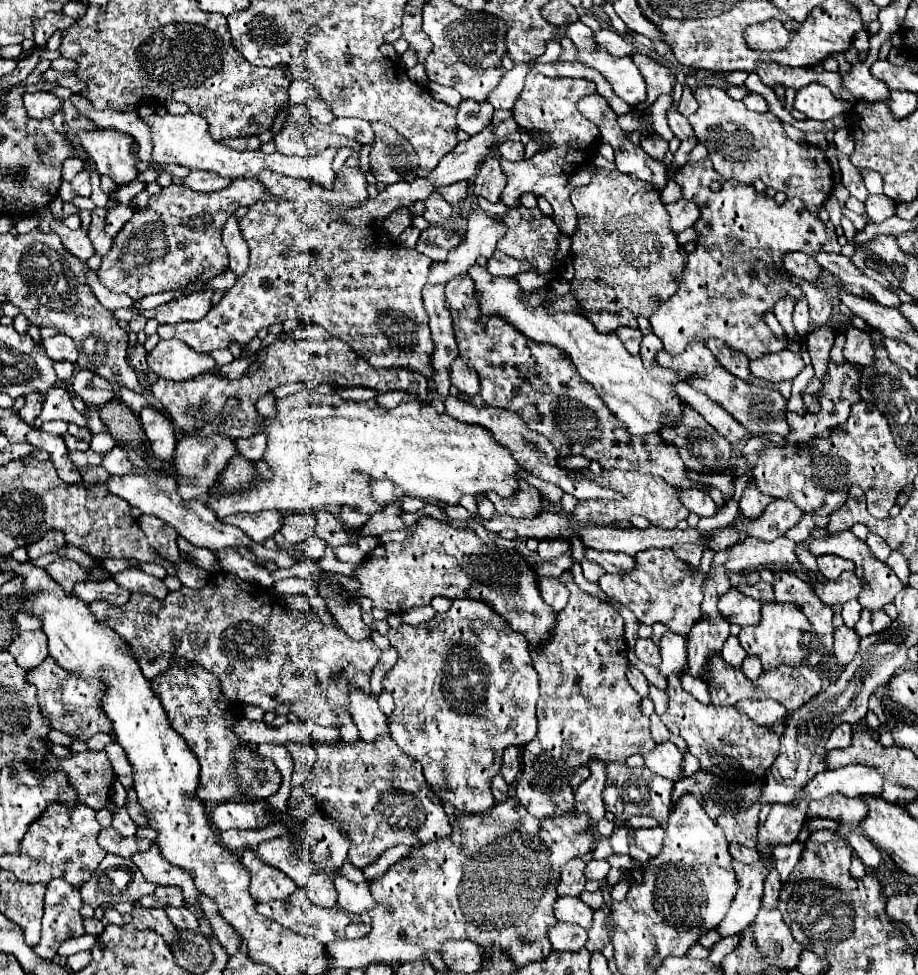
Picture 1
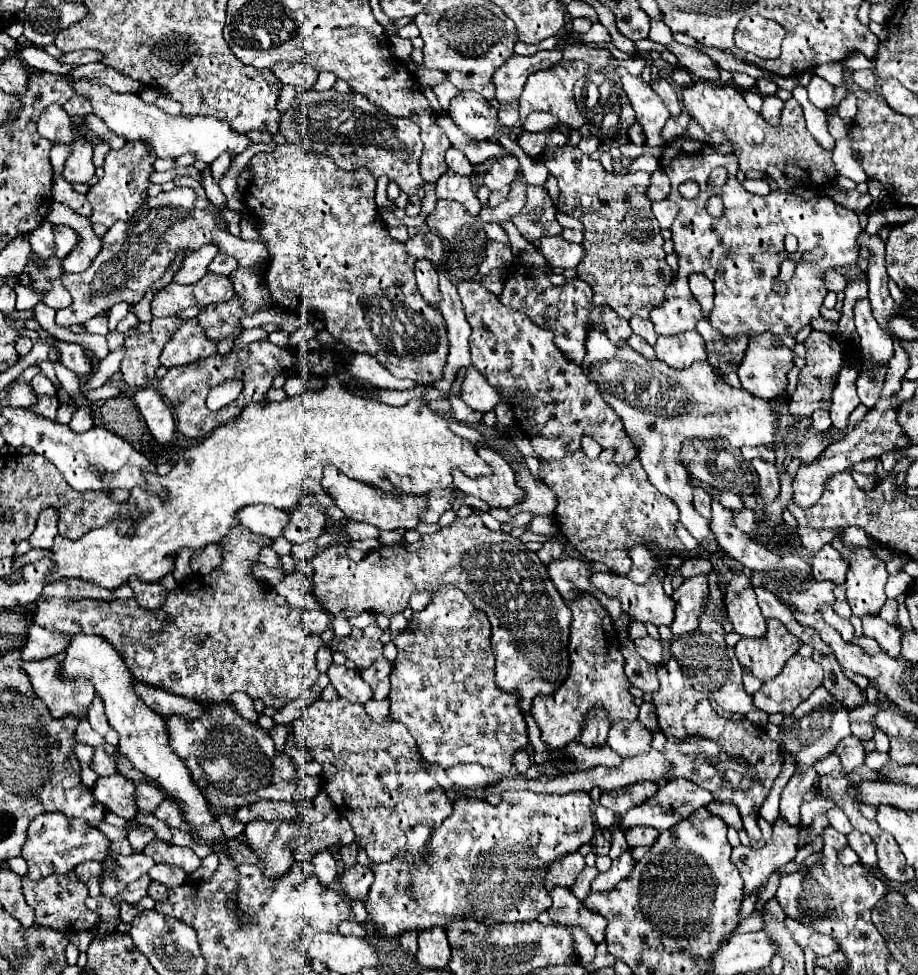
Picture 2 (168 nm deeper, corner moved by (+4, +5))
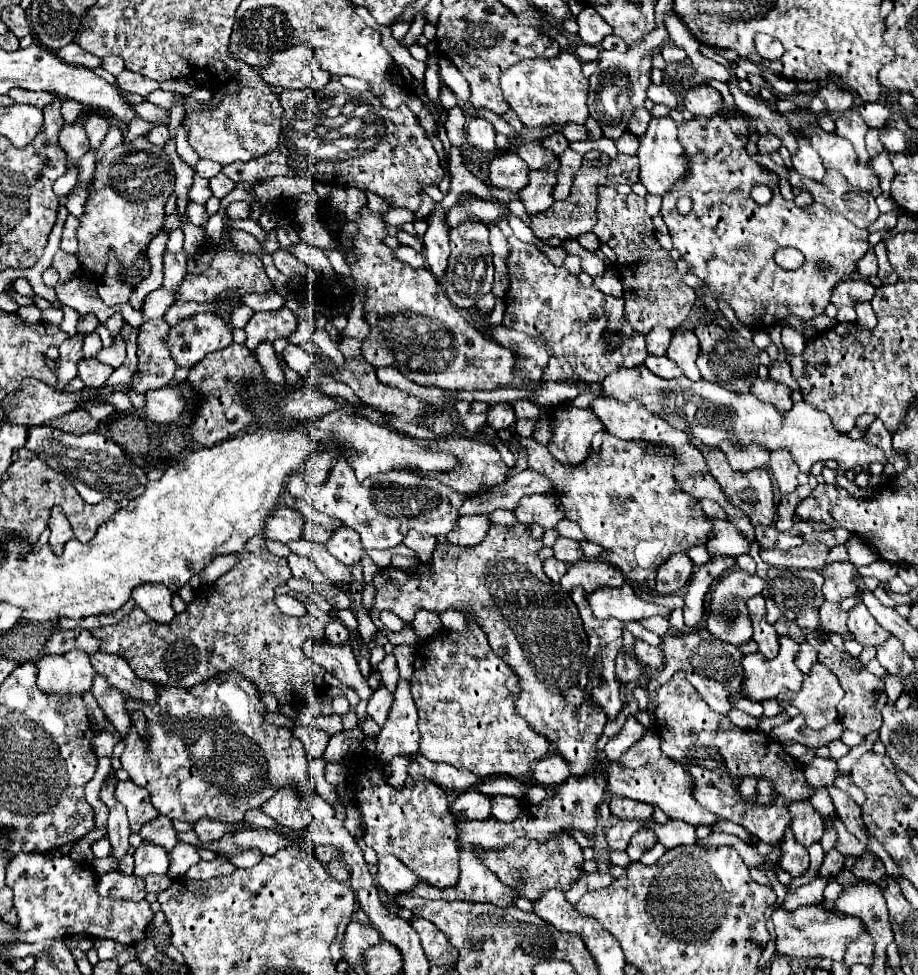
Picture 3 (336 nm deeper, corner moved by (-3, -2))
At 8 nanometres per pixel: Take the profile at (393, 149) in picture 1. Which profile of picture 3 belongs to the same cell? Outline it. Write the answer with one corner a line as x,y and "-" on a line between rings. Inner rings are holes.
330,80
326,88
314,90
284,90
280,94
282,112
282,140
274,152
260,156
250,162
234,162
224,166
222,172
234,182
266,182
274,176
290,176
290,178
310,178
318,184
340,186
340,188
358,188
362,192
372,192
384,198
392,208
408,208
416,212
420,208
420,190
424,184
438,184
444,176
438,154
434,152
430,140
426,138
424,128
418,124
414,112
402,104
394,110
386,110
378,96
372,92
352,94
340,82

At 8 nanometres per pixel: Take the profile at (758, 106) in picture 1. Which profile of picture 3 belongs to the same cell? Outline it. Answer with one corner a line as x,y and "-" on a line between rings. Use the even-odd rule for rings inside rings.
796,134
796,138
798,138
798,152
792,158
794,170
800,176
808,176
812,180
822,180
822,176
826,174
822,158
812,150
812,146
810,146
810,142
806,138
802,138
800,134

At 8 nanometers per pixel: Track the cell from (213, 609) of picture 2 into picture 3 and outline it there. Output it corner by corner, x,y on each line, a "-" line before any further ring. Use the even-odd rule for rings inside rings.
254,536
246,542
244,550
238,554
238,564
230,572
226,572
226,576
220,576
216,582
212,582
200,596
196,596
196,600
188,604
188,610
184,614
174,616
170,624
158,624
150,620
146,612
142,612
142,608
134,606
134,610
126,614
118,624
96,628
92,632
102,640
100,652
122,656
138,678
148,680
152,684
190,688
204,680
210,680
220,672
236,670
246,680
254,682
260,694
272,692
280,704
290,702
290,694
294,694
298,700
306,700
322,694
324,668
314,664
314,660
310,660
304,654
302,644
308,638
322,638
324,622
316,620
310,614
304,614
300,618
290,618
278,610
274,602
274,588
278,584
286,584
290,578
292,572
288,568
286,558
272,556
266,548
266,540

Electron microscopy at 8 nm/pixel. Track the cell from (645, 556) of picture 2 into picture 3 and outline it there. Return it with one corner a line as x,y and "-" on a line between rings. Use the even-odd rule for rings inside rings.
680,552
670,556
660,568
658,568
658,578
656,578
656,592
658,594
674,594
680,588
684,588
690,578
692,578
694,562
688,558
688,554

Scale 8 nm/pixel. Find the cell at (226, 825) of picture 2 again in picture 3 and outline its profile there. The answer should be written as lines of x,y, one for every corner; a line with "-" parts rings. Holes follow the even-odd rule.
184,842
176,844
168,852
168,856
170,856
170,868
168,868
166,876
170,876
170,878
176,878
176,876
186,874
186,868
194,866
200,860
198,850
194,846
190,846
190,844
184,844

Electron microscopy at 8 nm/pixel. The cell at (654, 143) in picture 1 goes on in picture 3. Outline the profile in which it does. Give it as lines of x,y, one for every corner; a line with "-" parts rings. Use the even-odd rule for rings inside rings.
642,106
642,108
636,108
634,110
634,114
632,114
632,118
630,118
630,122
628,122
628,130
632,132
632,134
636,134
638,138
642,138
644,134
646,134
646,128
648,128
648,122
650,122
650,112

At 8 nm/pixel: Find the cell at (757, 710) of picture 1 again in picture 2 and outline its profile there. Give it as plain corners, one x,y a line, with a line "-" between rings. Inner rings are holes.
699,631
689,633
687,637
681,637
671,643
671,655
679,661
681,669
687,673
693,687
705,693
709,699
715,699
717,705
723,707
725,711
747,715
753,709
753,699
743,689
741,665
735,657
735,651
727,647
723,635
717,635
717,633
703,635

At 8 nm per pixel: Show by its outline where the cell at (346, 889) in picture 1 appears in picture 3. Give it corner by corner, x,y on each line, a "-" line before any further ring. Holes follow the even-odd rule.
382,856
378,862
378,884
390,896
396,896
414,888
414,884
426,884
426,880
414,878
414,872
410,872
410,868
406,868
398,858

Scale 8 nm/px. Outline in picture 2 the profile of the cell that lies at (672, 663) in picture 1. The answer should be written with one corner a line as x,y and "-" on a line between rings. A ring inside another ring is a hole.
705,575
685,579
681,583
681,587
673,591
677,607
675,607
675,621
671,625
671,633
675,637
683,637
697,629
697,619
703,611
707,593
709,593
709,589
707,589

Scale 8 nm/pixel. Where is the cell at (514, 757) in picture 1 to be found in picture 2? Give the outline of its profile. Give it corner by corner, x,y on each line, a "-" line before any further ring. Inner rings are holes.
521,749
519,753
515,753
515,757
513,757
513,767
515,767
517,773
525,773
531,765
533,765
533,761
531,761
531,753
529,753
527,749

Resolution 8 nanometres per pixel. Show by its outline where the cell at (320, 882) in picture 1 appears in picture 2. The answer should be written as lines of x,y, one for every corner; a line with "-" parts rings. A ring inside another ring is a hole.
329,851
317,853
313,857
313,867
315,867
315,877
325,887
331,885
335,881
335,877
339,875
339,859

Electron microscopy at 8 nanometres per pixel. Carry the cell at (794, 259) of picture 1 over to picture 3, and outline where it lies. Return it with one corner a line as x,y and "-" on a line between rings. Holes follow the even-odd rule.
852,278
852,280
840,282
834,288
834,294
830,296
830,304
834,304
836,308
856,306
860,302
870,302
874,298
874,292
876,292
876,288
868,280

